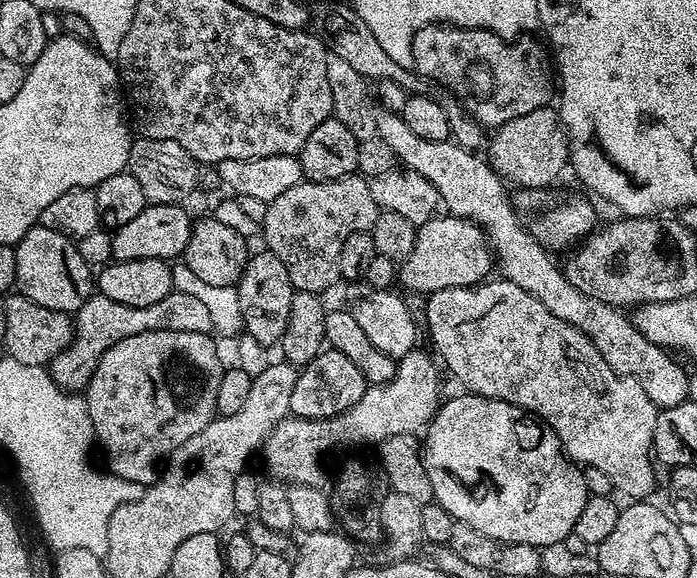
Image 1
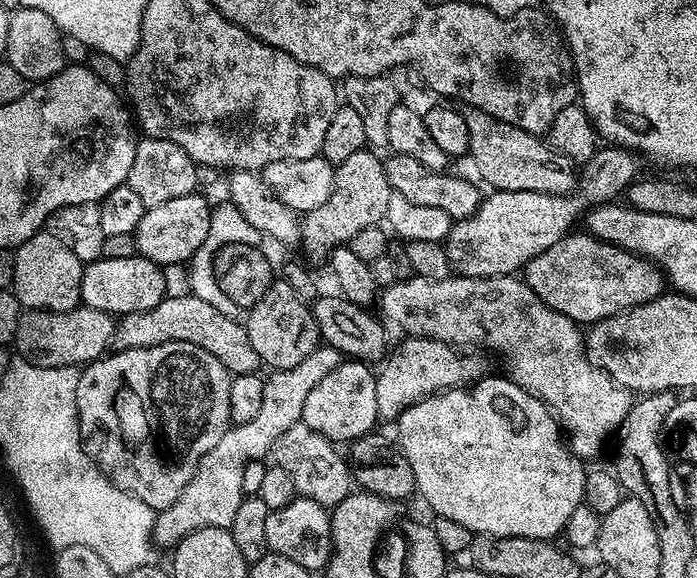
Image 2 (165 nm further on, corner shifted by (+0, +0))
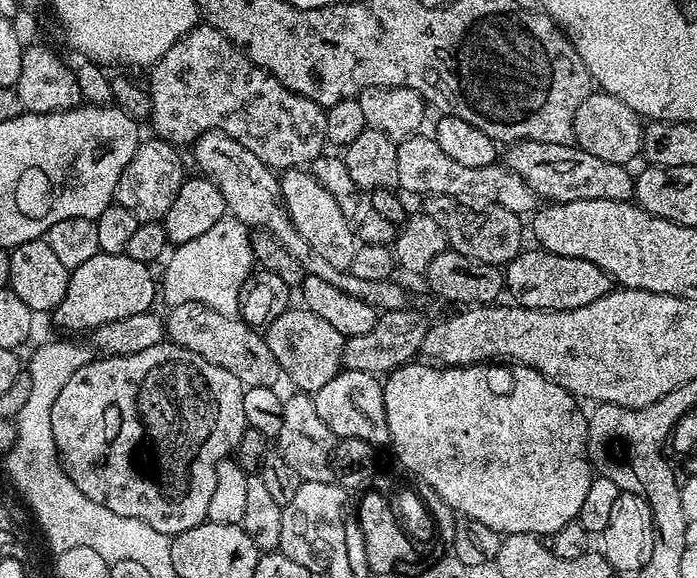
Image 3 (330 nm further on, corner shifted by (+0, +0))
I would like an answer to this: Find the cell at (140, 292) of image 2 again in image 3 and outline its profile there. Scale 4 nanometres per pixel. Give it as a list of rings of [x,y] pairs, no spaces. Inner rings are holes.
[[[99,252],[94,258],[71,269],[66,295],[58,302],[54,319],[60,328],[73,328],[80,332],[97,328],[106,322],[118,322],[118,318],[130,318],[130,314],[142,314],[158,300],[158,280],[152,277],[153,269],[126,254]]]

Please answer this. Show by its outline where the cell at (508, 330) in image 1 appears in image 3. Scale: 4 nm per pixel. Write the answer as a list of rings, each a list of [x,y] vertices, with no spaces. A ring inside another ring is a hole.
[[[210,130],[201,134],[190,149],[194,157],[198,158],[200,172],[207,176],[210,182],[214,182],[218,190],[222,190],[225,209],[249,229],[274,234],[274,238],[278,238],[278,242],[282,242],[282,246],[286,246],[286,250],[290,250],[290,254],[298,258],[307,275],[325,279],[331,285],[338,286],[338,290],[354,294],[354,298],[360,298],[362,302],[374,306],[380,312],[393,312],[405,307],[404,288],[396,284],[395,279],[362,282],[362,278],[354,278],[352,272],[343,272],[330,266],[330,262],[326,262],[326,258],[322,258],[322,254],[318,254],[318,250],[314,250],[314,246],[310,246],[310,242],[306,242],[306,238],[298,234],[280,193],[280,176],[273,169],[267,168],[255,154],[250,154],[250,150],[242,146],[242,142],[230,138],[230,134],[222,134],[222,130]]]

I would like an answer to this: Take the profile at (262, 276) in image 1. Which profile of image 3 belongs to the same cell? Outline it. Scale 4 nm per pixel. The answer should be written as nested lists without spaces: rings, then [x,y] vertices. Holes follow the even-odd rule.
[[[303,306],[289,307],[287,312],[273,316],[266,328],[266,339],[270,346],[270,354],[278,362],[281,373],[293,385],[293,389],[315,394],[342,371],[340,359],[344,349],[345,337],[325,322],[318,318],[309,308]]]

